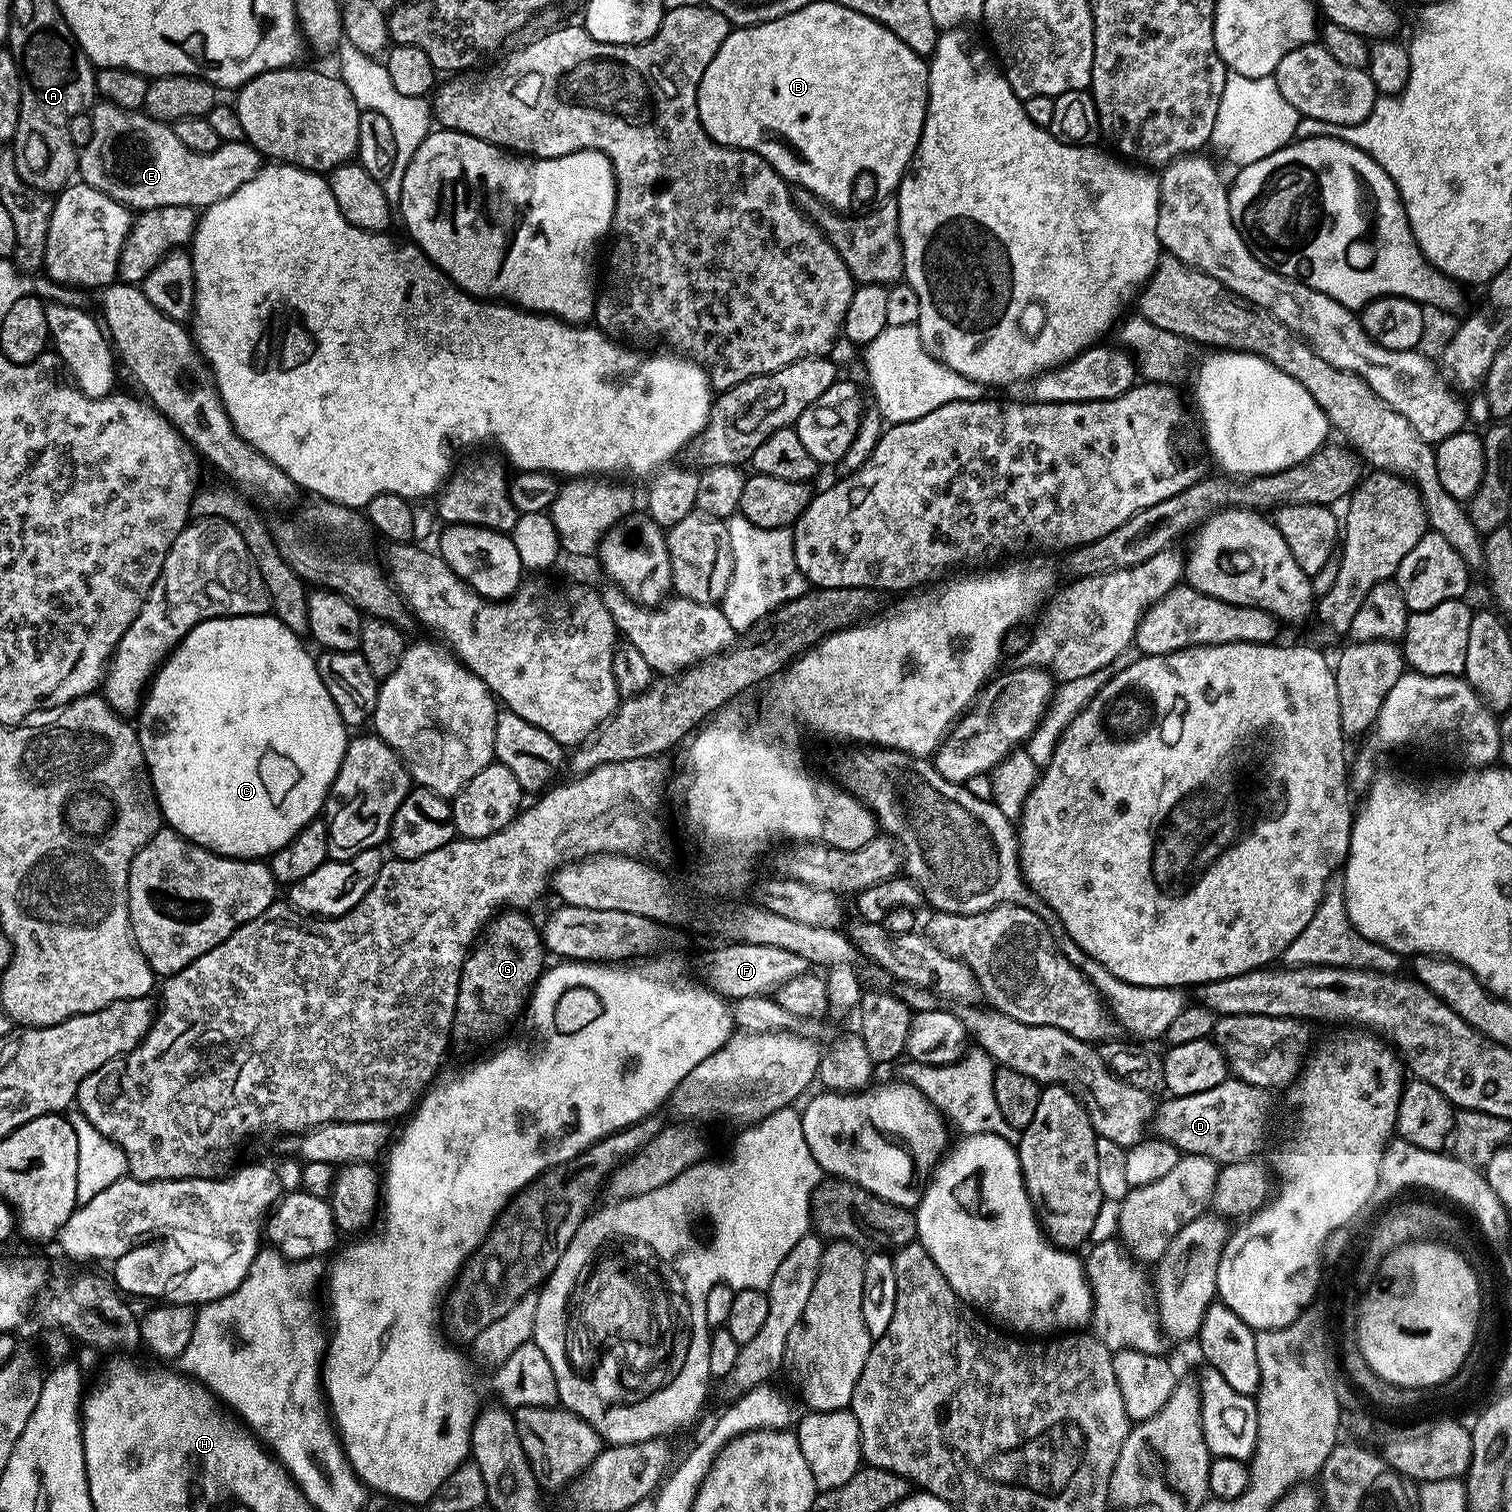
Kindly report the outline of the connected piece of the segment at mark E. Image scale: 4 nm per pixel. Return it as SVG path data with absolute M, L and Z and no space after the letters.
M100 102L91 112L92 133L88 145L78 152L79 179L132 210L179 204L203 210L234 194L238 186L254 179L262 167L259 150L247 142L224 142L217 152L198 154L178 142L178 134L171 126L143 110Z

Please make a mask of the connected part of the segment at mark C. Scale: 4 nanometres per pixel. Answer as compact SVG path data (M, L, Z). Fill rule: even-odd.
M274 615L223 616L194 626L194 630L186 634L184 641L156 669L138 709L138 735L144 760L148 764L148 777L152 780L152 789L156 791L156 800L160 804L163 823L179 836L184 836L190 842L208 848L220 856L235 856L237 860L268 858L272 853L282 850L282 846L290 843L310 821L323 813L324 802L328 799L328 792L332 789L332 783L348 749L350 732L342 722L318 674L313 653L304 649L304 643L301 637L290 631Z

